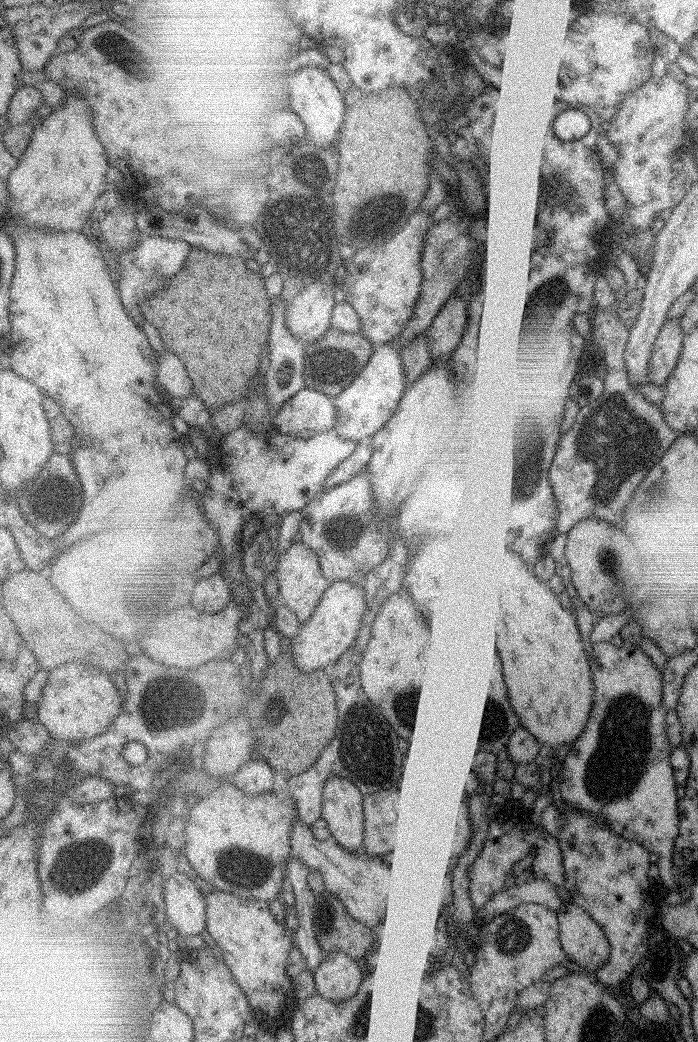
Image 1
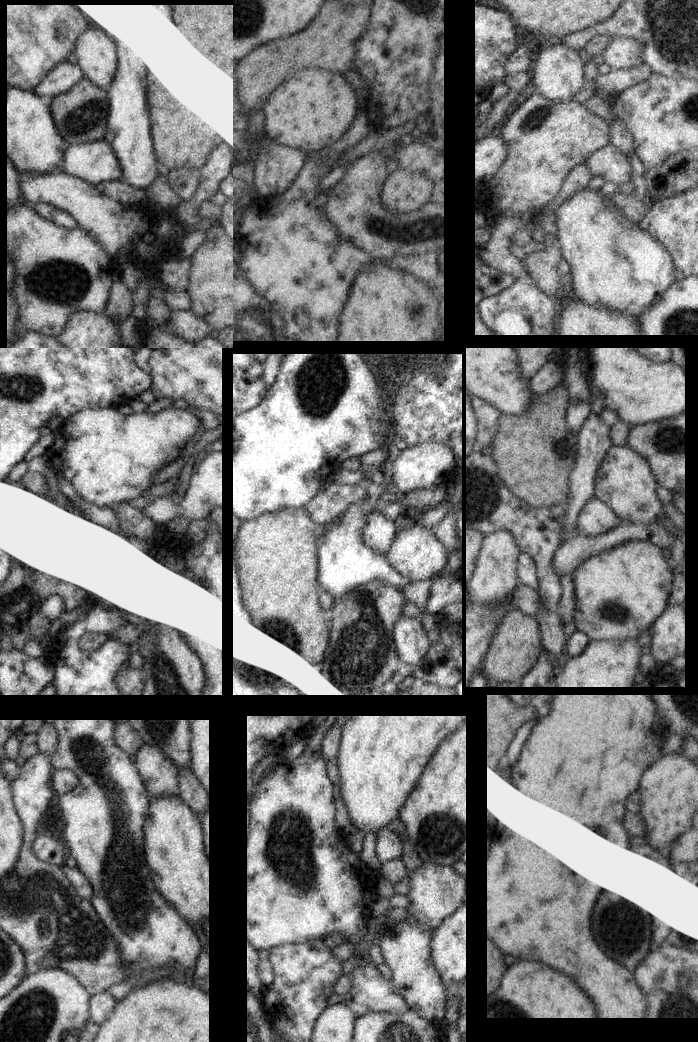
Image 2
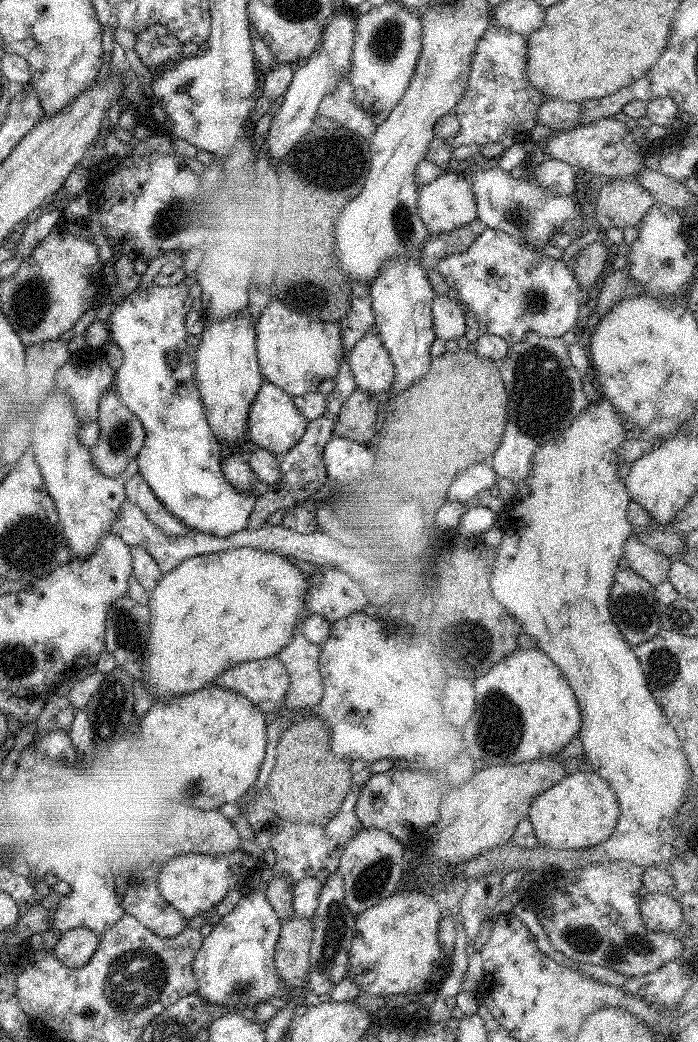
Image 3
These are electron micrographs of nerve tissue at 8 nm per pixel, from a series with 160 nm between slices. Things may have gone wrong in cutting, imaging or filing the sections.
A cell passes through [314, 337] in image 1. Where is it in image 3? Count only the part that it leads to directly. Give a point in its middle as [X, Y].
[369, 361]

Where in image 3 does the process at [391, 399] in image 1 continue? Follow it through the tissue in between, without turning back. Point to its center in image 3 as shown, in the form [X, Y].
[275, 424]

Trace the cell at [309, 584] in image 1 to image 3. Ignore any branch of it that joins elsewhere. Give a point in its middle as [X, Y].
[300, 658]

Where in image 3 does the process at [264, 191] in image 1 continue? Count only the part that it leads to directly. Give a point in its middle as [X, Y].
[447, 314]

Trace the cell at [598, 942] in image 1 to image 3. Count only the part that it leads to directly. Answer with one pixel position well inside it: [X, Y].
[73, 949]

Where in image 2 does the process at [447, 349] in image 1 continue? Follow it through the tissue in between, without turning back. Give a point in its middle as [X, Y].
[160, 776]

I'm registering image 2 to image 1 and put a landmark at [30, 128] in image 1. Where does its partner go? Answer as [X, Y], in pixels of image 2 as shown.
[622, 188]

